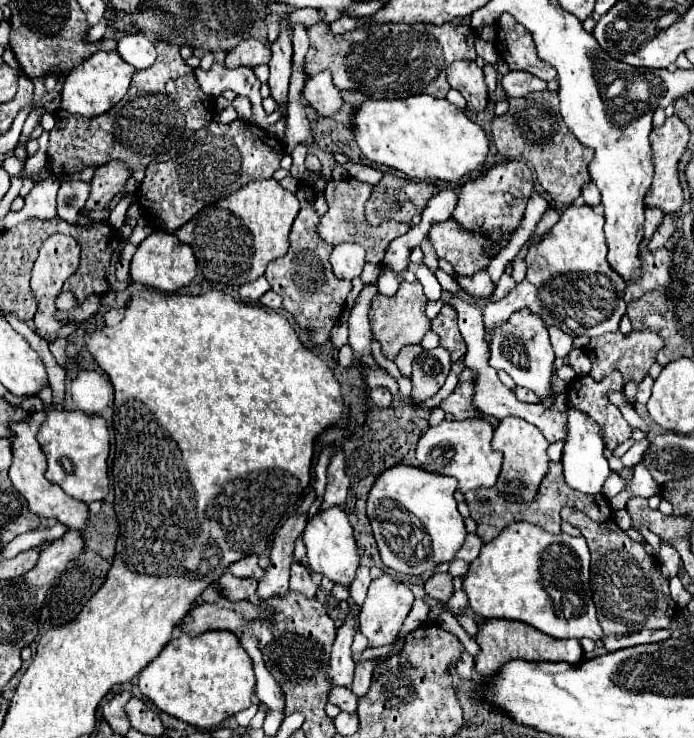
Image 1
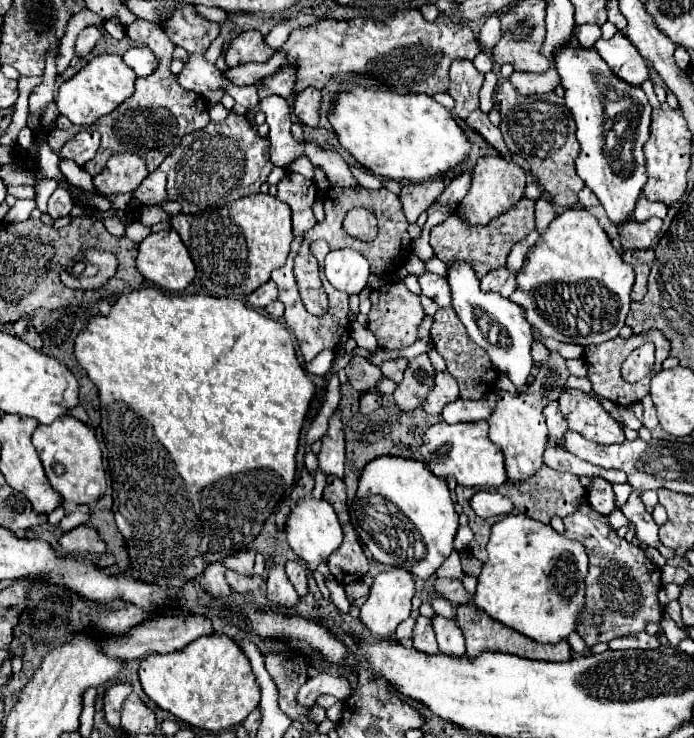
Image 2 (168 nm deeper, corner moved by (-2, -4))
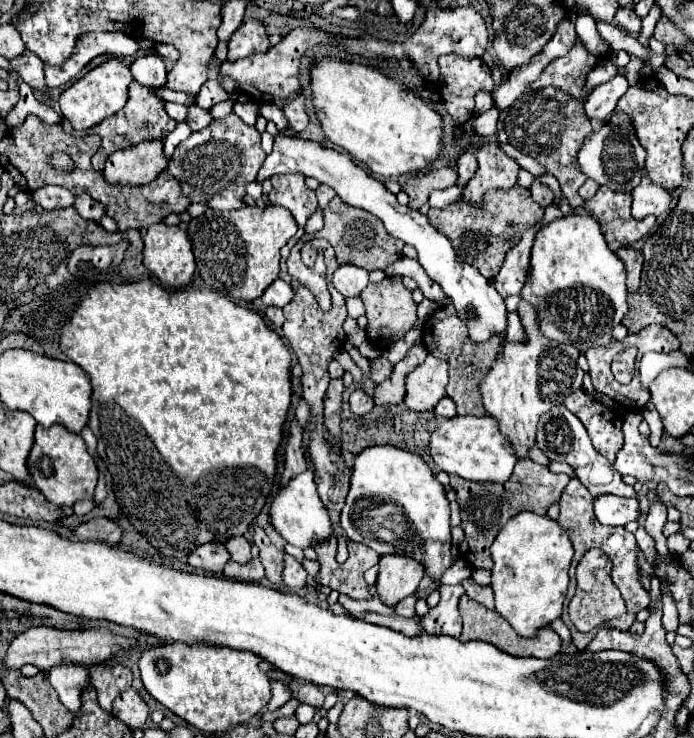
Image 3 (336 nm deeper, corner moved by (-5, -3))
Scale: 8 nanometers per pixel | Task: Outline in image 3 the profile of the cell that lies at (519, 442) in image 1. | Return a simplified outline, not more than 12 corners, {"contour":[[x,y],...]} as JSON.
{"contour":[[517,305],[525,343],[503,343],[479,383],[521,459],[541,413],[581,389],[579,351]]}

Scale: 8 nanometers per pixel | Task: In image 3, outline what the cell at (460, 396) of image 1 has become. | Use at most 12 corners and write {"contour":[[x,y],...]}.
{"contour":[[427,359],[405,377],[405,405],[431,411],[449,381],[449,363]]}

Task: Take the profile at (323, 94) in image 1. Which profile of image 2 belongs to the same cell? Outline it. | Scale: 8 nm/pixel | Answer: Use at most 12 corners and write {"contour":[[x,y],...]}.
{"contour":[[320,90],[296,94],[294,114],[300,122],[320,124]]}

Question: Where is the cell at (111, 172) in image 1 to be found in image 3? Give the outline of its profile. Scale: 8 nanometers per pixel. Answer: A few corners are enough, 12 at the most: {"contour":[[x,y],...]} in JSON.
{"contour":[[163,139],[115,151],[109,183],[145,185],[165,169]]}

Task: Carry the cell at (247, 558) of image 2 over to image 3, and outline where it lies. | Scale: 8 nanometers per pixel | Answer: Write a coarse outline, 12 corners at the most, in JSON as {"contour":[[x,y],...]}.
{"contour":[[245,537],[227,539],[227,551],[237,563],[251,561],[251,545]]}

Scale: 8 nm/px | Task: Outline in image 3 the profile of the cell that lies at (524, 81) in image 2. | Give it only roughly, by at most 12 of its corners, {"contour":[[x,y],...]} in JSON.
{"contour":[[575,47],[553,59],[531,89],[557,87],[585,101],[599,55]]}

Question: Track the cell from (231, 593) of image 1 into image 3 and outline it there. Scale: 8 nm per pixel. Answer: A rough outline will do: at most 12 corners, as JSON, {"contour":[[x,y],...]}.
{"contour":[[259,557],[249,563],[229,561],[223,575],[255,583],[265,577]]}

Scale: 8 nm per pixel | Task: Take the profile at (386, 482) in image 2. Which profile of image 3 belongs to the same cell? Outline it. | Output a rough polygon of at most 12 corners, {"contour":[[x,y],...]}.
{"contour":[[419,455],[355,457],[341,527],[379,555],[455,563],[449,501]]}

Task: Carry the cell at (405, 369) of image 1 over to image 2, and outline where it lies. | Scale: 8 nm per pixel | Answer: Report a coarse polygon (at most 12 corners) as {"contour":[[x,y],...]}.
{"contour":[[408,358],[384,362],[380,366],[386,378],[402,382]]}

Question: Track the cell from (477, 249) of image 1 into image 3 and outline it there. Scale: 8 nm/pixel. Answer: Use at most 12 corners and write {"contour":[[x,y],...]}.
{"contour":[[529,189],[431,207],[433,227],[485,279],[543,217]]}

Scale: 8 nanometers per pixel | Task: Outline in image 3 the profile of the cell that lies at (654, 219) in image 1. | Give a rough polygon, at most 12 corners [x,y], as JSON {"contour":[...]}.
{"contour":[[647,175],[633,189],[633,217],[661,215],[671,205],[665,187]]}

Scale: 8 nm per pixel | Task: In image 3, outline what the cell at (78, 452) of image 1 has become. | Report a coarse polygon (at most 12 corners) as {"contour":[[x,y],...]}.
{"contour":[[63,425],[35,427],[27,469],[57,507],[91,499],[97,467]]}

